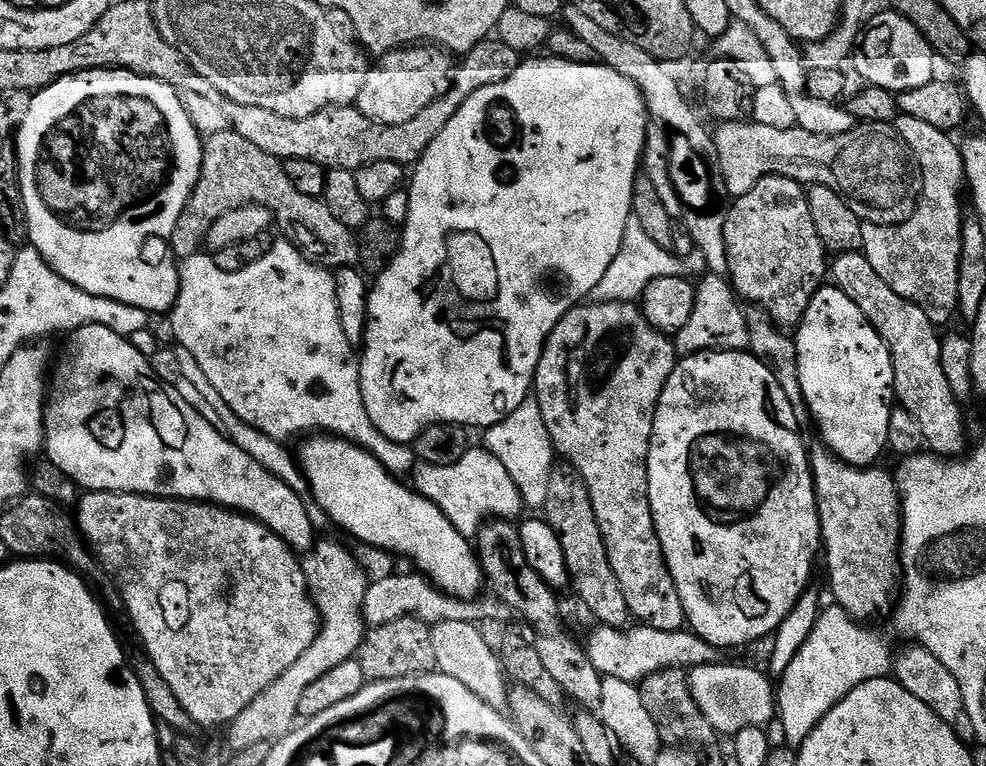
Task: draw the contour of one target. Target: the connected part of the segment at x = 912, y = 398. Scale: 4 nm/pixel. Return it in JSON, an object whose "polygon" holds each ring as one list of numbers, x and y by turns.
{"polygon":[[863,251,841,252,831,261,830,280,835,287,840,288,850,302,862,310,862,314,870,322,876,333,880,335,885,347,888,348,889,358,892,360,892,387,894,396,899,407,905,408,914,421,918,422,919,429,924,435,924,443,937,457,940,458,960,458,965,455,964,448,964,416,960,413,961,401,950,390,950,382,946,382,946,374,942,374,942,362,940,361,941,337,936,336,937,325,932,323,930,318,914,302,902,298,902,294,894,294,882,278,878,278,878,273,874,271,874,266,864,257]]}

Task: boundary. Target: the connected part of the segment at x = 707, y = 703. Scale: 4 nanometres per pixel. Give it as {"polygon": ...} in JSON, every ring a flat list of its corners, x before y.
{"polygon":[[717,662,715,664,703,664,687,673,688,689,692,692,692,698,698,706,698,710,702,712,702,718,706,718,706,722,710,722,713,733,728,732,727,734,734,734,738,730,746,730,747,728,764,728,768,726,771,720,773,723,778,712,774,684,761,669,760,672,756,668,747,668,744,664]]}

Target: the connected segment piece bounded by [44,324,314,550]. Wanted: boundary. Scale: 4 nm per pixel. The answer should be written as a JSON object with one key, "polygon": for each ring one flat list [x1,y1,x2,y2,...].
{"polygon":[[87,324,75,329,67,337,68,345,64,348,64,357,60,360,60,365,56,368,56,377,51,377,50,391,46,396,46,407,44,409,44,439,46,441,46,456,58,470,62,470,81,489,90,492,132,492,136,496,158,496,161,500,198,500,205,504,211,504,217,508,231,508,234,512,239,512,245,516,252,517,260,524,266,525,275,536,285,541,289,548,293,550,307,550,312,547,314,537,312,537,312,516,308,513,305,497,294,494,286,482,274,478,270,470,258,466,246,450,238,450,234,442,224,435,223,431,215,429,196,410,178,394,178,390,171,384,163,384,152,369,152,361,144,356,131,344,129,337,122,334,114,334,114,330,106,330,106,326,97,324]]}

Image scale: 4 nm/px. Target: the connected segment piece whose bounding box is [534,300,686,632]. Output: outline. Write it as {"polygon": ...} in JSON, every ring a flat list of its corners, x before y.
{"polygon":[[615,300,614,302,584,302,579,306,571,308,563,318,554,326,554,330,548,336,544,349,540,355,540,361,536,367,536,378,534,381,534,399,542,410,542,422,546,422,546,430,552,439,553,449,560,452,565,461,575,468,576,473,582,478,586,490,590,494,590,502,594,510,594,518,598,522,598,530,604,539,606,554,610,570,614,572,614,578,618,578,618,586,622,588,622,598,626,598,626,606,633,617,636,616,641,625,654,630,666,630,667,632,679,632,685,627,686,621,682,604,678,598,678,592,674,586,674,578,668,572,664,561,664,555,660,549,660,543,656,537,656,527,652,521,652,511,648,501,648,451,652,441,652,418,656,414,656,406,660,401,662,390,670,378,670,374,676,369,678,353,673,341,665,333,652,328,646,322,644,315,640,313,635,303]]}

